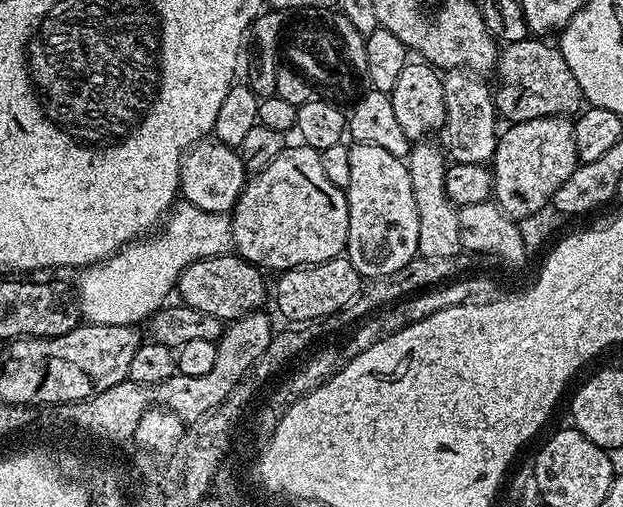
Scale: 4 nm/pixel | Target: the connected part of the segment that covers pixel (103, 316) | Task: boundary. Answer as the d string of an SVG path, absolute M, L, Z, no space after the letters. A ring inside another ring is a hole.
M187 202L177 203L169 211L163 227L153 231L150 238L133 240L132 243L119 248L114 255L106 257L105 260L99 260L96 264L88 265L79 273L79 315L89 324L105 324L106 326L139 325L141 322L147 321L159 308L165 307L166 300L163 300L160 296L173 295L174 289L177 287L177 278L184 268L190 266L193 260L221 256L231 248L232 226L229 217L225 213L198 210L198 206Z

